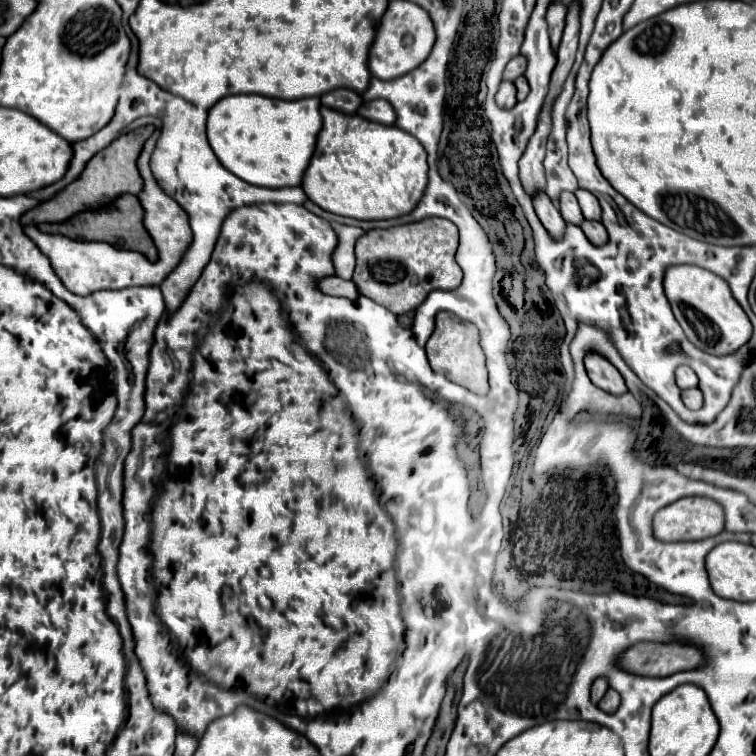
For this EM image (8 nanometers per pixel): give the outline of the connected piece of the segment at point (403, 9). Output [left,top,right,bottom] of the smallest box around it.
[370,1,436,79]

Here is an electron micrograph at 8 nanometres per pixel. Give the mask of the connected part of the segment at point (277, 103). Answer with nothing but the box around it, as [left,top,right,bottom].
[208,95,322,187]

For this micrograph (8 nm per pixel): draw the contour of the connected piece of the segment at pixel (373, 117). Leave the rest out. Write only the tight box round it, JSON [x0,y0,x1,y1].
[358,99,396,125]

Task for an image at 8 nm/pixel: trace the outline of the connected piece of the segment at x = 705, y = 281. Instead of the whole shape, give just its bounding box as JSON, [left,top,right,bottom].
[664,265,752,355]

